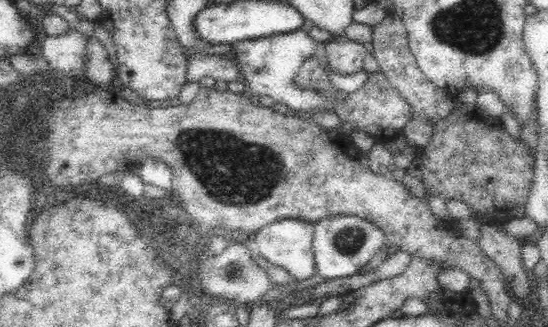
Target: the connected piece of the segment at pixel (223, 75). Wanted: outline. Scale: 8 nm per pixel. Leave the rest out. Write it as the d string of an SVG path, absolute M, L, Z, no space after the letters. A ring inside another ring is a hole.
M188 50L188 72L187 72L187 82L198 82L204 76L210 76L214 82L224 81L230 82L235 80L240 80L242 77L242 72L231 55L208 55L206 53L194 52Z

